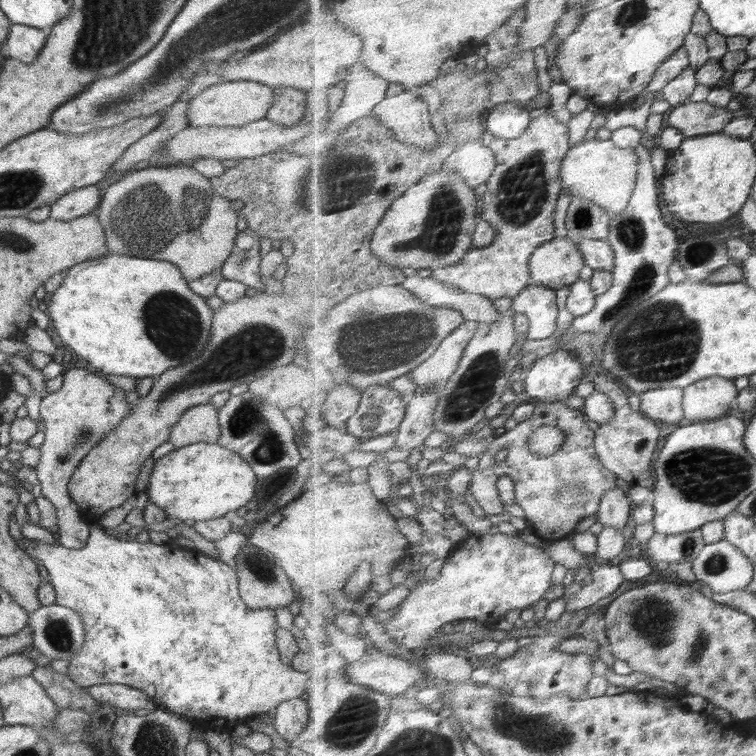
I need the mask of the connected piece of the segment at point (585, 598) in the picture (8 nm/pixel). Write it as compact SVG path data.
M616 561L607 562L602 566L595 565L593 572L595 581L590 585L586 585L577 594L576 599L575 596L568 599L568 612L578 613L579 609L598 604L600 600L614 594L626 582L621 565L617 564Z

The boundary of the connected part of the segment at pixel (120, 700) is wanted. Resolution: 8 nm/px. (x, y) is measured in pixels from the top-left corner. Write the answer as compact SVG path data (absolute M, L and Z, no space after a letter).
M97 684L87 686L85 688L90 696L93 696L101 705L111 704L116 708L122 708L124 710L140 710L145 708L146 710L153 711L158 708L157 704L147 695L143 690L138 690L130 685L126 684Z

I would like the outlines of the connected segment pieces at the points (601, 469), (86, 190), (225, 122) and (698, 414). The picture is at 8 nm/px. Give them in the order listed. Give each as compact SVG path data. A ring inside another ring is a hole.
M566 401L537 403L536 409L529 419L519 423L503 435L496 437L496 440L492 442L490 449L486 451L484 457L481 458L481 463L475 470L470 492L472 492L486 513L507 515L504 500L500 498L498 482L500 482L500 478L504 474L508 475L515 484L516 503L526 512L526 520L531 530L548 544L566 539L571 534L577 533L579 524L585 518L597 515L603 498L611 490L616 490L622 484L620 477L615 472L612 472L600 458L596 448L596 435L597 431L588 426L588 416L583 409L573 409ZM545 426L557 426L569 434L566 444L562 446L562 450L558 454L554 454L554 456L543 457L540 454L534 454L530 450L530 446L528 446L528 440L532 438L532 435ZM502 449L508 451L508 456L503 462L498 462L498 452L502 452Z
M94 185L85 186L63 194L56 202L50 204L49 216L60 221L70 221L90 214L99 205L100 194Z
M226 81L213 84L191 98L187 111L187 126L244 126L263 119L274 102L274 91L270 86L254 81Z
M711 377L685 390L683 407L692 422L716 420L728 414L740 392L734 379Z

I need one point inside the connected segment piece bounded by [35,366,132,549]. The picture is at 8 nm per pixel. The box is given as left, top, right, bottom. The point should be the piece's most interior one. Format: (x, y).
(75, 418)

